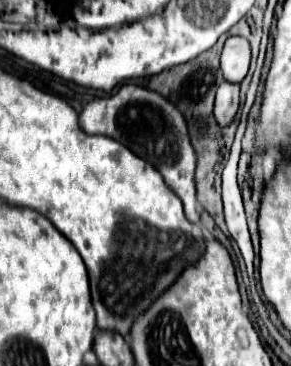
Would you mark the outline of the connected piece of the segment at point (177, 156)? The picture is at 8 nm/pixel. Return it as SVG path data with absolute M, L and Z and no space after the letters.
M123 85L111 97L95 97L91 99L81 115L79 125L89 135L107 135L131 149L141 159L149 161L165 179L165 183L179 195L183 201L185 215L191 223L199 223L197 211L197 197L195 197L195 151L189 143L187 123L183 115L171 105L165 97L155 91L137 87L137 85Z

